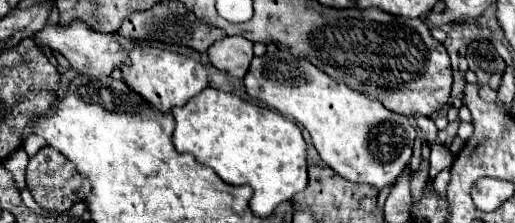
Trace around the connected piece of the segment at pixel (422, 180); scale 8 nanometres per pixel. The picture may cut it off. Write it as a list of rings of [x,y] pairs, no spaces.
[[[422,159],[420,163],[420,171],[412,177],[412,199],[418,203],[422,199],[422,191],[424,191],[424,185],[428,181],[428,159]]]

